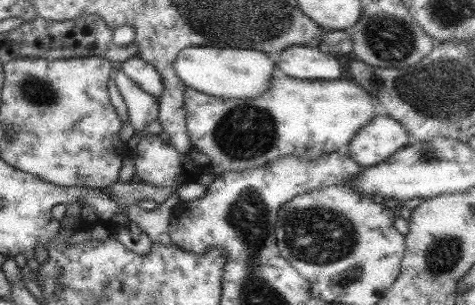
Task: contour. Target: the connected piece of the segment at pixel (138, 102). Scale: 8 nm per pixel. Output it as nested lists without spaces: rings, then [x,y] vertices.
[[[115,71],[113,75],[113,83],[119,91],[119,95],[123,97],[125,101],[125,107],[127,107],[127,121],[129,125],[137,131],[145,129],[147,123],[155,121],[157,115],[159,115],[159,101],[149,95],[147,91],[139,89],[127,75],[123,75],[123,71]]]

